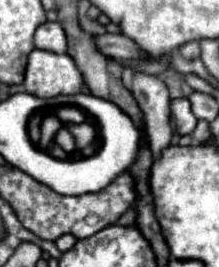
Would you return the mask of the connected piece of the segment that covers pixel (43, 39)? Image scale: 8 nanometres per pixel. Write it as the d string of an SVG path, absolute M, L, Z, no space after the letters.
M44 22L36 34L34 34L34 44L40 50L50 50L56 54L66 52L66 38L60 22Z

